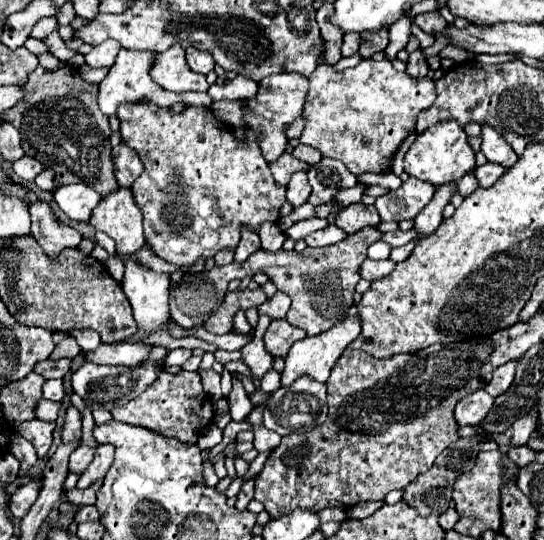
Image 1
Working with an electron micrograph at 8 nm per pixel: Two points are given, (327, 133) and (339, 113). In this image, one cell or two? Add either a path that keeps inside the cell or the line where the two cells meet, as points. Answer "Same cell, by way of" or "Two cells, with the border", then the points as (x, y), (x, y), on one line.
Same cell, by way of (335, 124)

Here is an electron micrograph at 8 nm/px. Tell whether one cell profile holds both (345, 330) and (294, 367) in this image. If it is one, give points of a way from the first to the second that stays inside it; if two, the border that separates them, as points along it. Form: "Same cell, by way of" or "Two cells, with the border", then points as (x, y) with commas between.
Same cell, by way of (322, 353)

